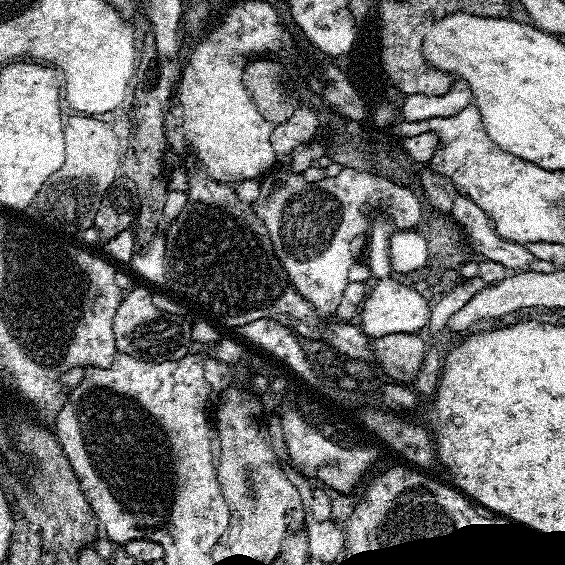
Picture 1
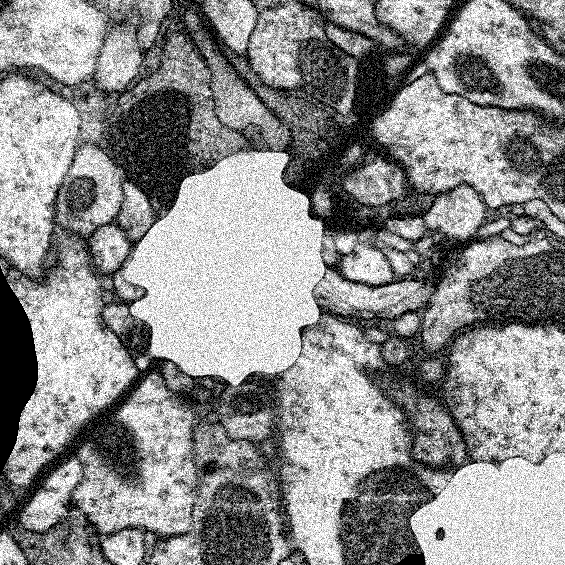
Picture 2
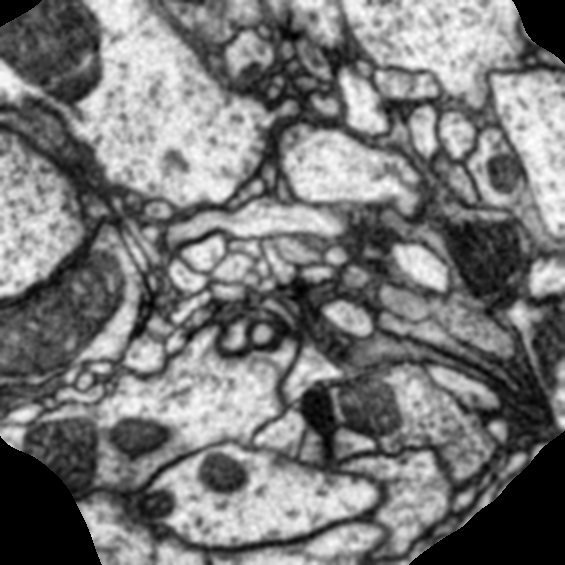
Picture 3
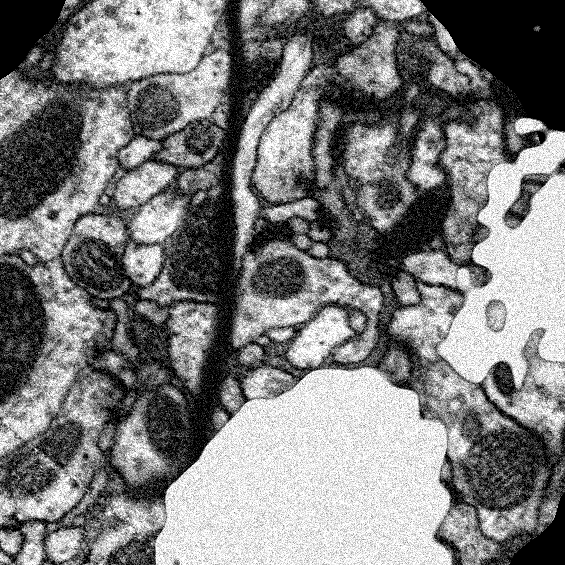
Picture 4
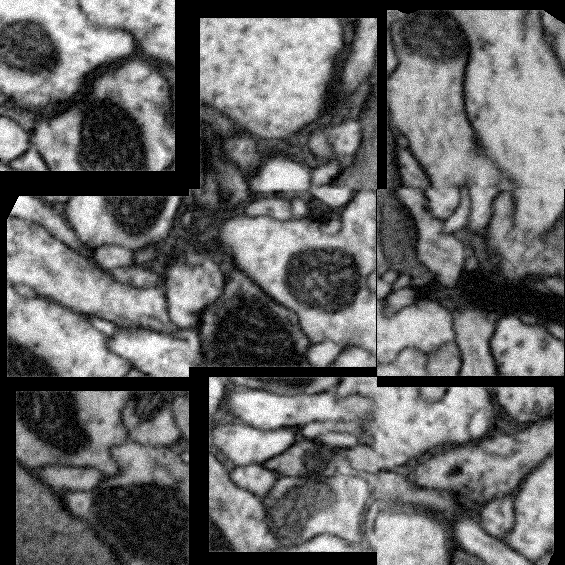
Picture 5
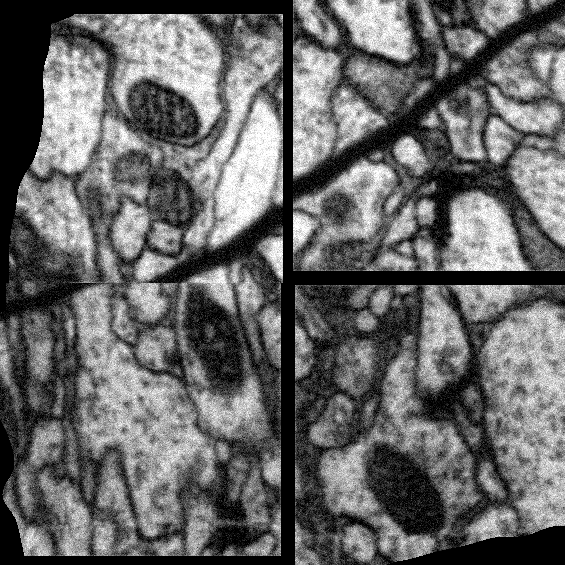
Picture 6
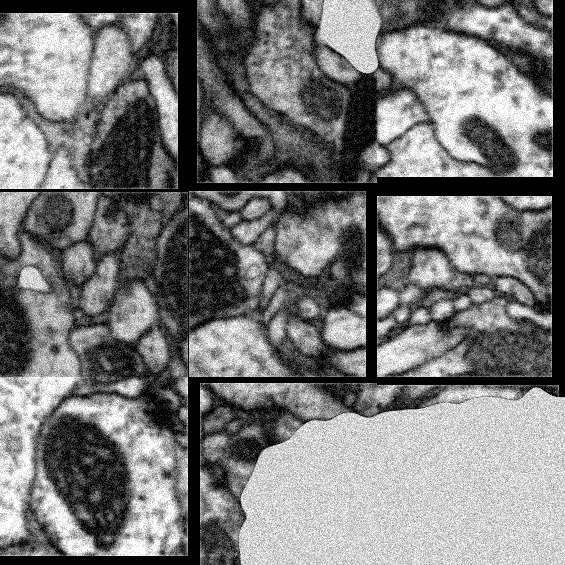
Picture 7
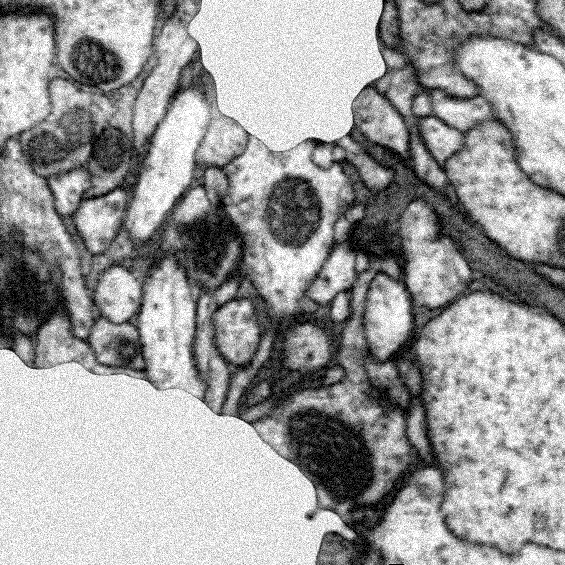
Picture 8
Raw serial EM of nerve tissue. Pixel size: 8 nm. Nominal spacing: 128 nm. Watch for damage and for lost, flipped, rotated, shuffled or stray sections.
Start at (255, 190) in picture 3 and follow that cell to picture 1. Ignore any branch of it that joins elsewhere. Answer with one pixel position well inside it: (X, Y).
(313, 224)

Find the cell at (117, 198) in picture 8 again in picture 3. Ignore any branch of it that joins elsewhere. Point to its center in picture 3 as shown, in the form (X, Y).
(421, 119)

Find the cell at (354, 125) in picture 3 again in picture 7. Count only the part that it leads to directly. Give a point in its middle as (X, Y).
(134, 313)

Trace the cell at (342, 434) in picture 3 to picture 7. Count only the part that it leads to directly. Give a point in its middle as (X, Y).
(345, 70)

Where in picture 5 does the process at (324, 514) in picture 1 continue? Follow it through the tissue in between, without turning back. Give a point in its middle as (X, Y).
(29, 163)

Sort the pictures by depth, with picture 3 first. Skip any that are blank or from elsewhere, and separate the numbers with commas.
3, 2, 7, 4, 1, 5, 8, 6

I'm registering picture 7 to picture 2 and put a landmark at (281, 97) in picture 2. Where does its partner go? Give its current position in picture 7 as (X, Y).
(268, 119)

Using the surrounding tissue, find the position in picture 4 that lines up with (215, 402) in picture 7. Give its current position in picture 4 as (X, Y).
(156, 345)

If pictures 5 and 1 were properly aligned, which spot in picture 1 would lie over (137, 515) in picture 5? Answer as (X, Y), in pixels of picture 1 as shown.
(49, 312)

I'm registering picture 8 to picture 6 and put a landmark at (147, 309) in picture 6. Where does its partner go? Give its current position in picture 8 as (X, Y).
(109, 311)

